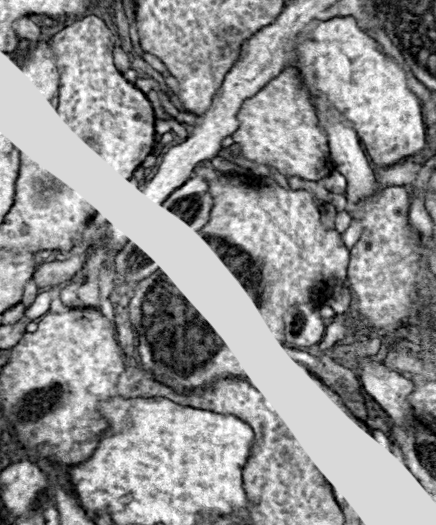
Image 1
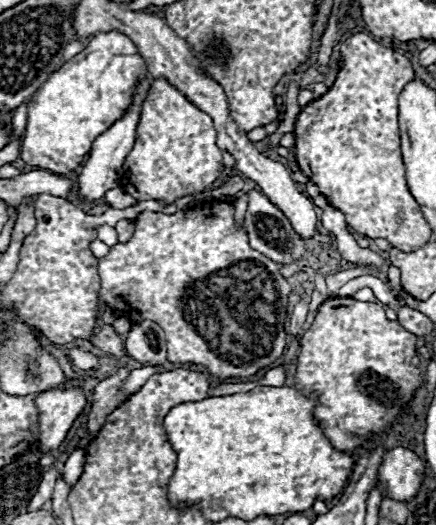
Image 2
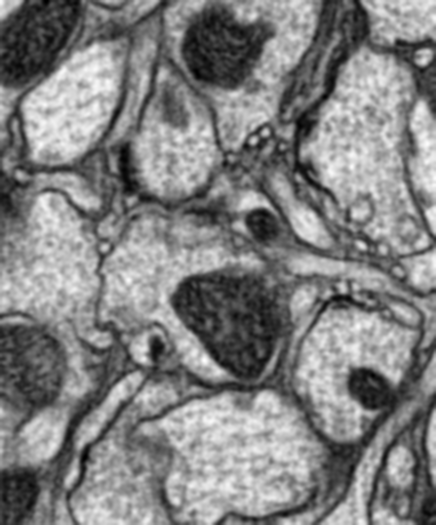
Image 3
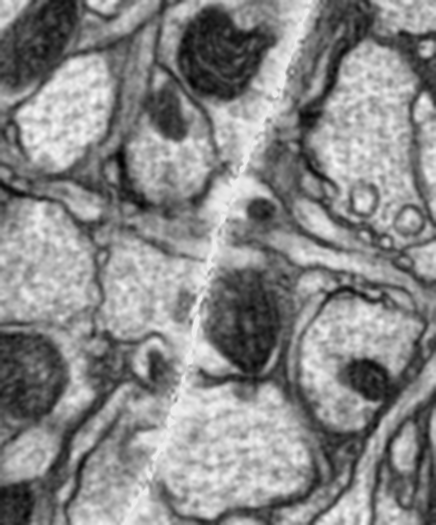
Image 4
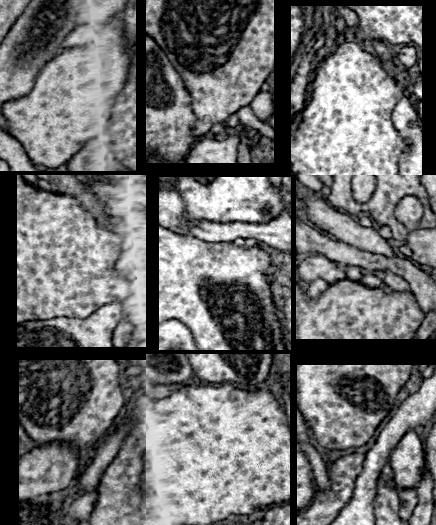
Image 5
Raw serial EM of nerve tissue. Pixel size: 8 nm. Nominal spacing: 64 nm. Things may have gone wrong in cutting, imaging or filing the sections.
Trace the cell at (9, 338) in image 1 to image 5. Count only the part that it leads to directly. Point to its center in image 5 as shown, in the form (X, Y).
(392, 280)

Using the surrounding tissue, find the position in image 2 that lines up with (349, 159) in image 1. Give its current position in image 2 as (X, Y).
(100, 173)

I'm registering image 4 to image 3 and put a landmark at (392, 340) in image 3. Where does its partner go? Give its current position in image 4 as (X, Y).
(395, 331)

